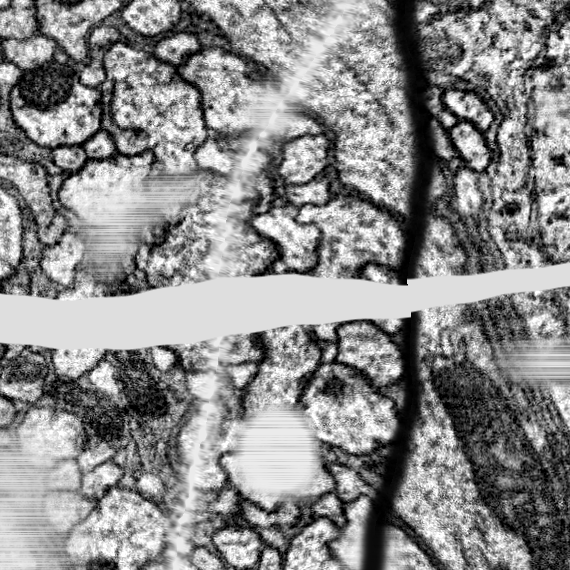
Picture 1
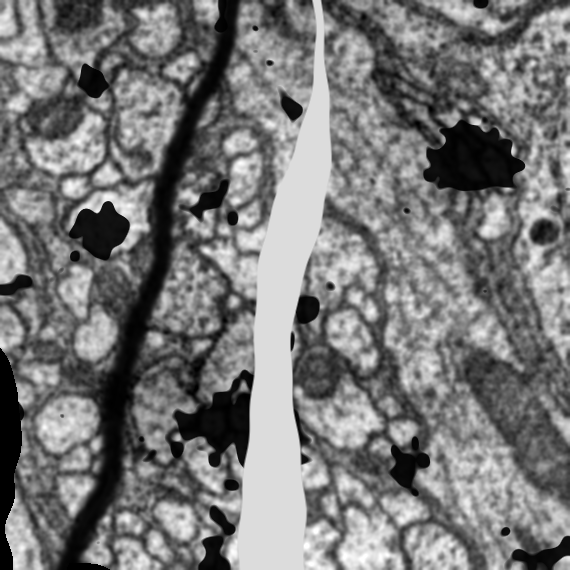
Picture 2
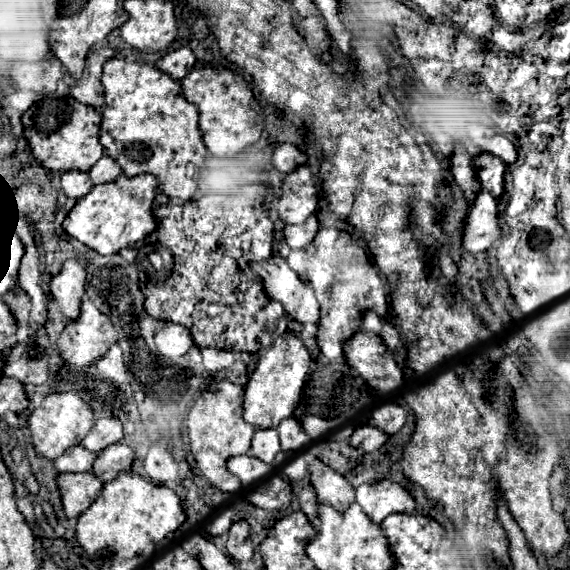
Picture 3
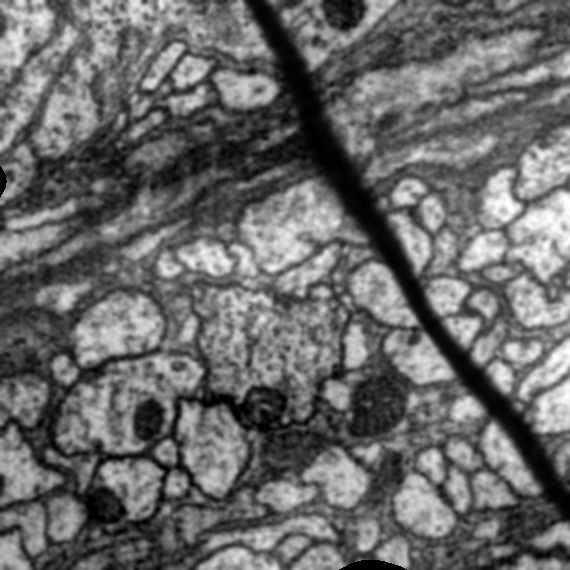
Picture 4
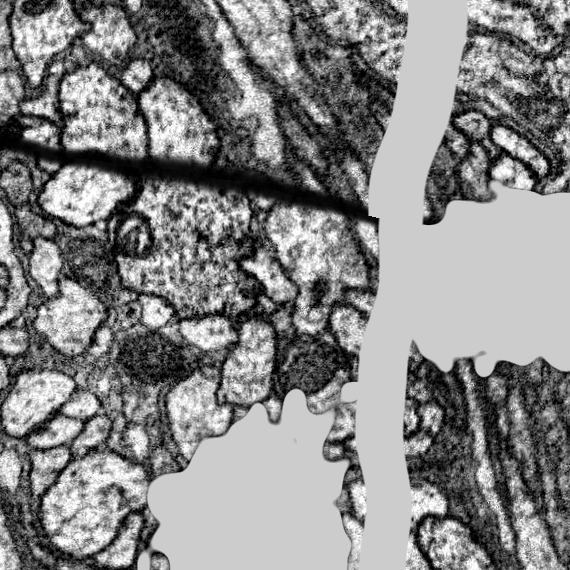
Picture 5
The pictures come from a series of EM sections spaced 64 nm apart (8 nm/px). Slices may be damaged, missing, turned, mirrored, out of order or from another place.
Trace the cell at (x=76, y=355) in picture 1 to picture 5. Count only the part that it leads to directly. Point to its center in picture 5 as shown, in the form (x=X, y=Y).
(x=69, y=323)

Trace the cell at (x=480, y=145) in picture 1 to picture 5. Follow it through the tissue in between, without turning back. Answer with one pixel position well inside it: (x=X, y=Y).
(x=510, y=178)

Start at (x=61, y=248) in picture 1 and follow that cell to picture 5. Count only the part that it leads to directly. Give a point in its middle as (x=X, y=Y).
(x=47, y=262)

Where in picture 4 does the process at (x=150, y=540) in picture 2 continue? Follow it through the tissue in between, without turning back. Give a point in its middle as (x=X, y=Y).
(x=557, y=364)

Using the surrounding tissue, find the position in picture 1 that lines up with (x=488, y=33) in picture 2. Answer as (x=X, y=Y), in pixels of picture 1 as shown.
(x=474, y=0)

